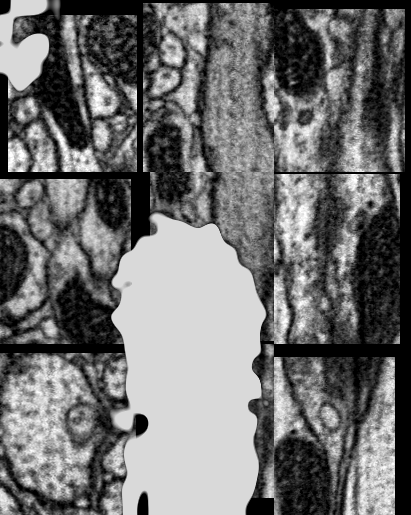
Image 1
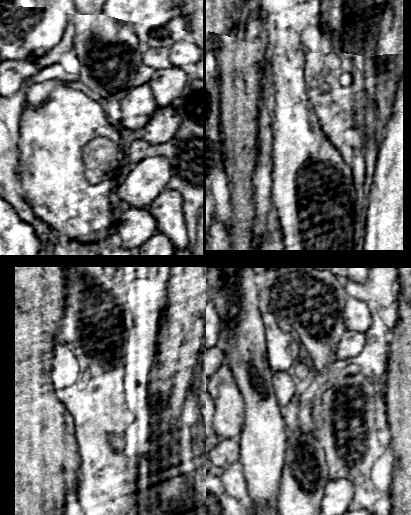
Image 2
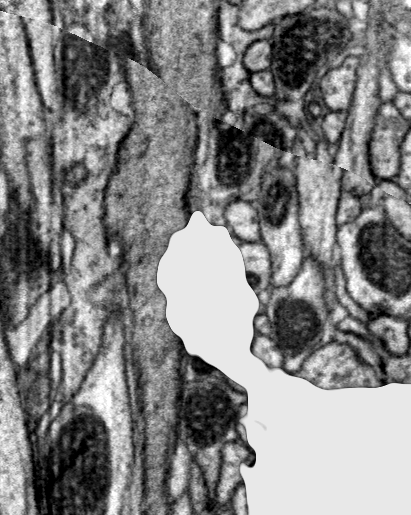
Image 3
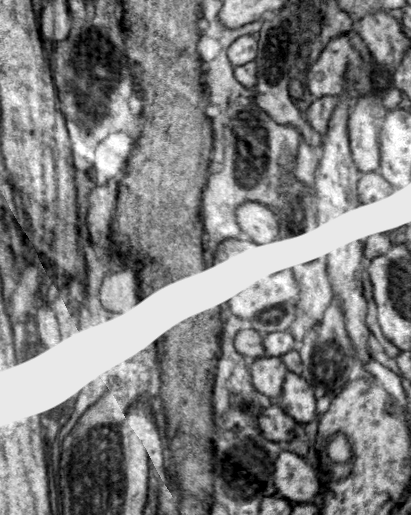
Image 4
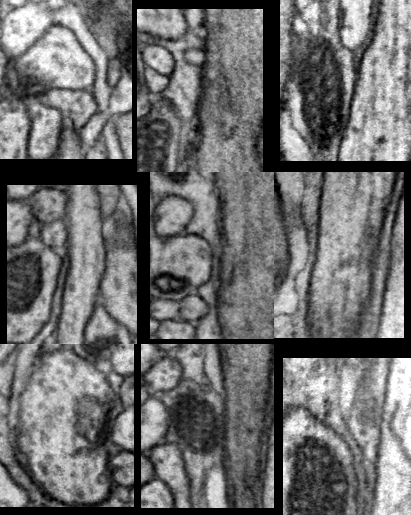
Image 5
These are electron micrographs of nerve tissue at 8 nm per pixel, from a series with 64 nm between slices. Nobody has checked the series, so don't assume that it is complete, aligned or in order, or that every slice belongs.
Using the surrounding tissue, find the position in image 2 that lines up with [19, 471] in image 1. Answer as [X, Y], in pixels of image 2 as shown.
[33, 203]

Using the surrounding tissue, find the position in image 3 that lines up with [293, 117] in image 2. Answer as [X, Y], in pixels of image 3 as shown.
[108, 374]

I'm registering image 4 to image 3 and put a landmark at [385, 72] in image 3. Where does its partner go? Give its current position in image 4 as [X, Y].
[367, 55]

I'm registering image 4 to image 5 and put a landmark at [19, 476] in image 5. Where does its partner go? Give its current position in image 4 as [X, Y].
[403, 513]

